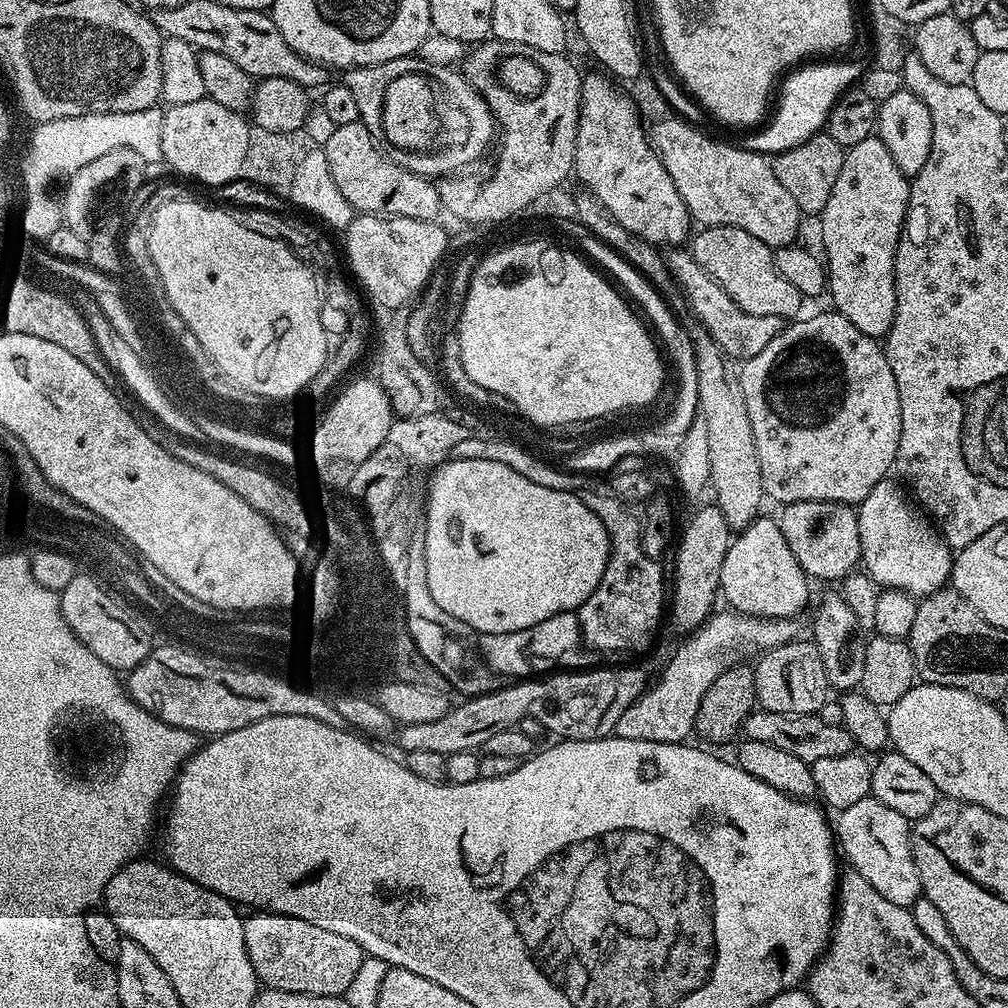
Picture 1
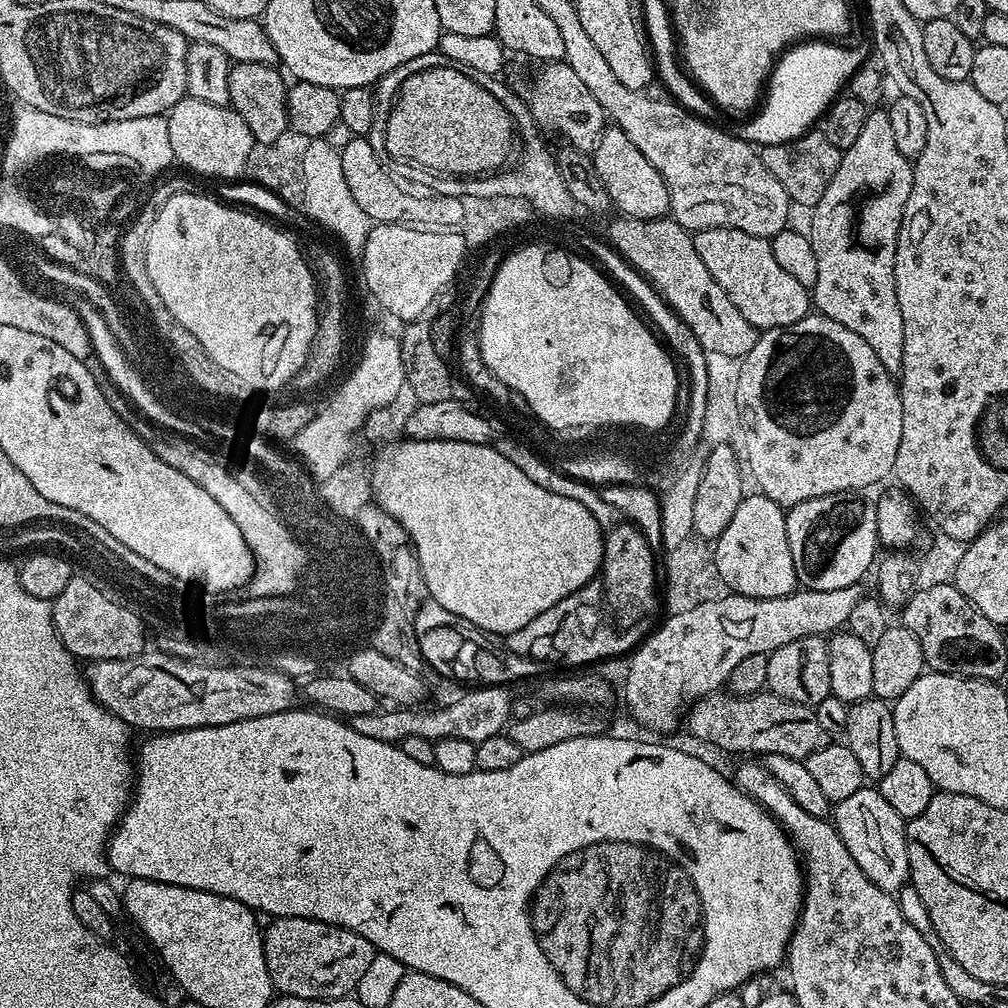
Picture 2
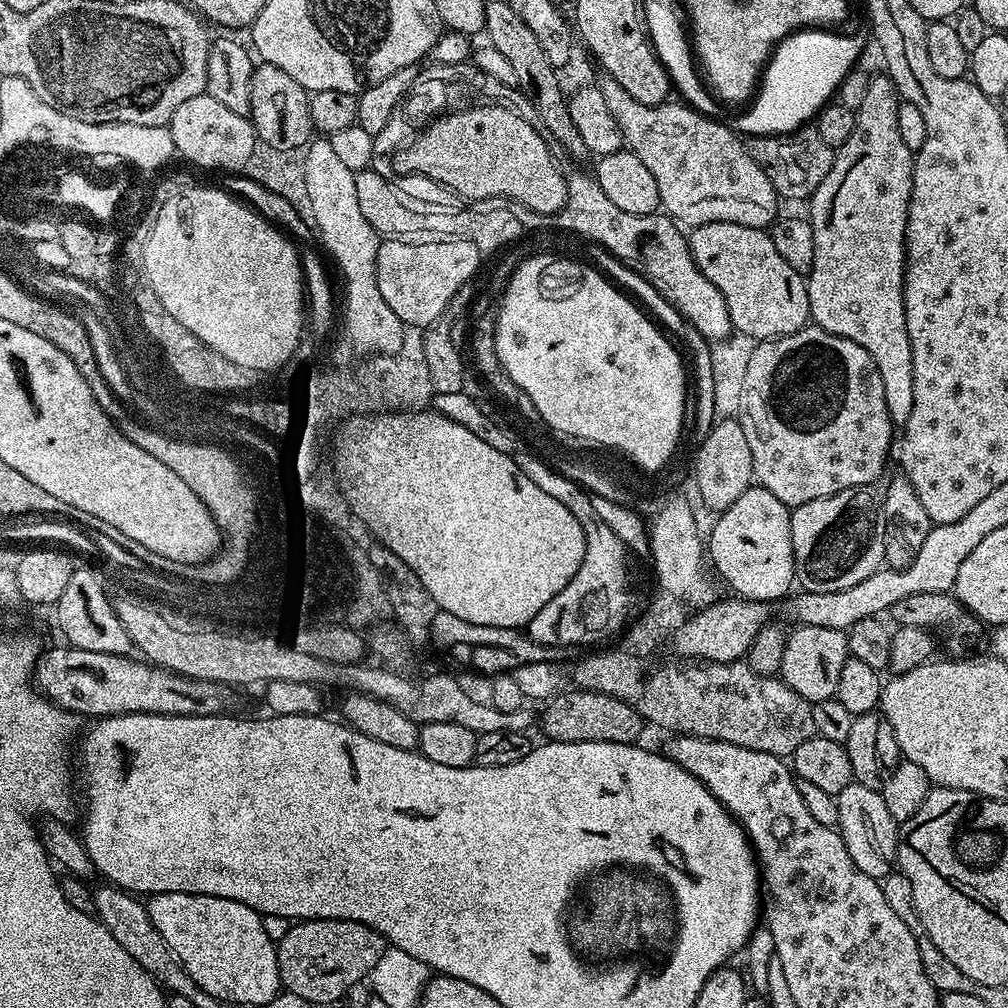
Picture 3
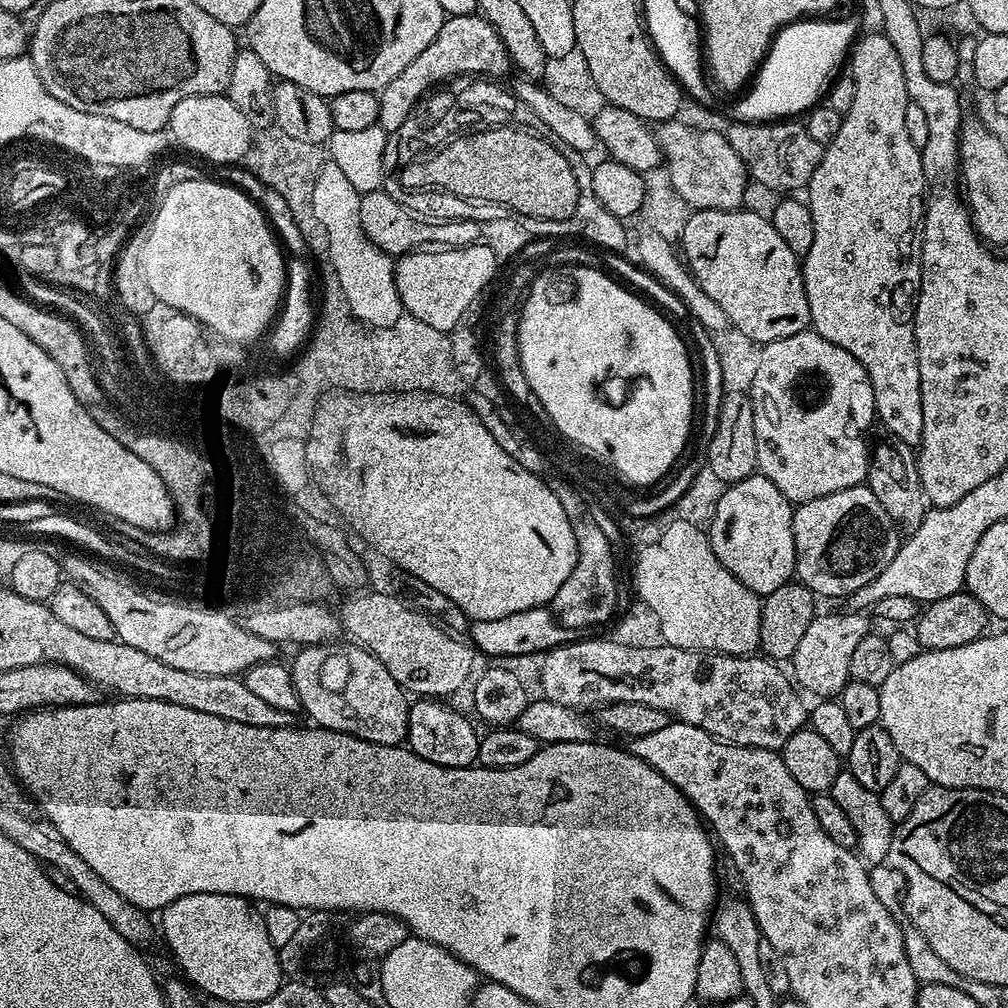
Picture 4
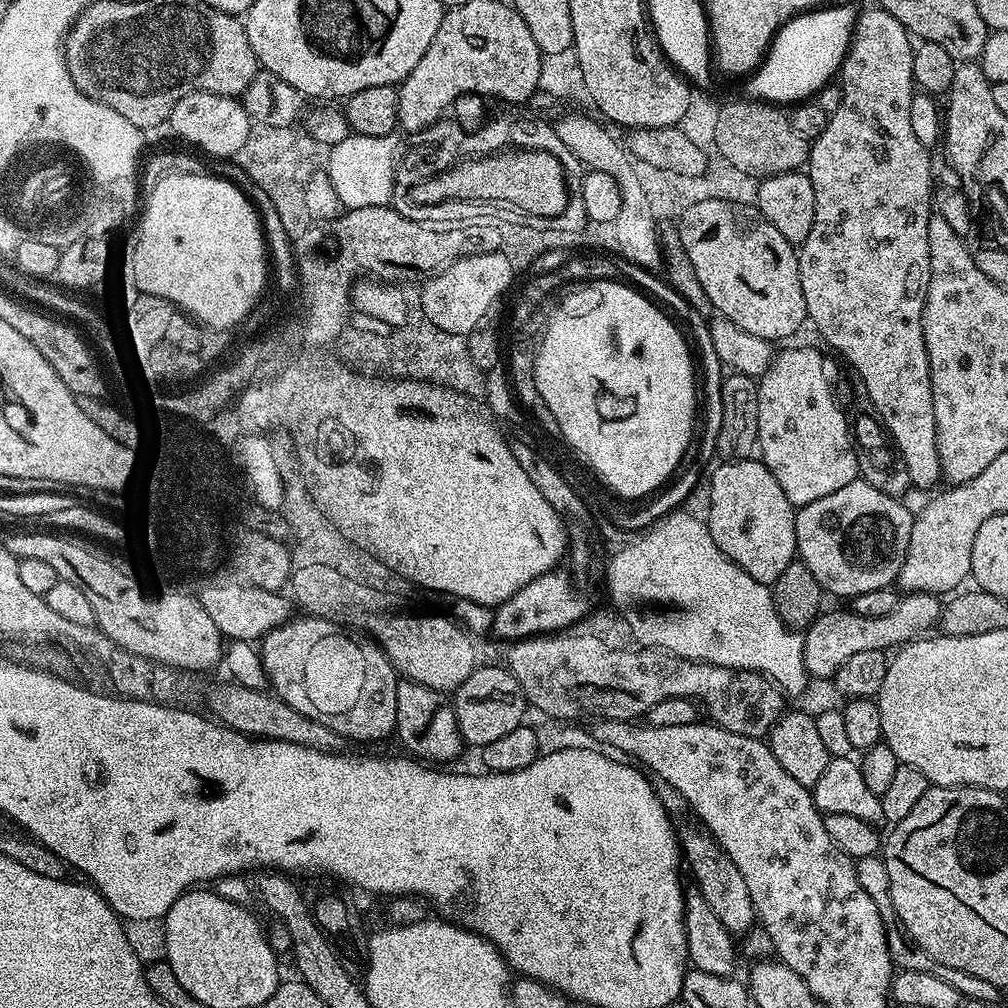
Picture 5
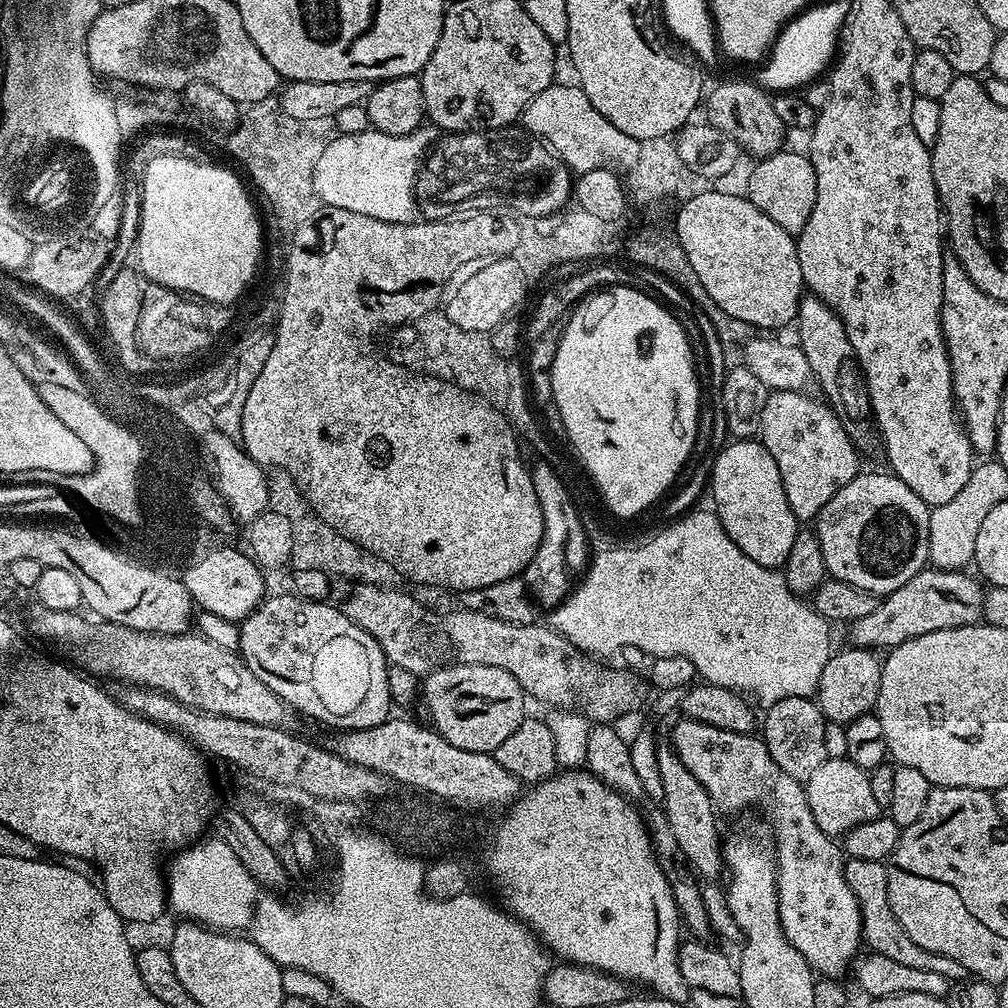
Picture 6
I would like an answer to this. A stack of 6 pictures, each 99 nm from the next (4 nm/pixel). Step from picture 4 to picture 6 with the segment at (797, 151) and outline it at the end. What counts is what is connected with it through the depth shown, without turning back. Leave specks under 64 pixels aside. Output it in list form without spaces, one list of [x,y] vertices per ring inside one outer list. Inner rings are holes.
[[[724,80],[712,88],[712,93],[707,93],[702,104],[707,123],[713,128],[722,130],[736,145],[749,157],[763,158],[772,156],[785,147],[784,135],[786,129],[778,118],[772,105],[772,96],[769,95],[759,83],[752,80]]]

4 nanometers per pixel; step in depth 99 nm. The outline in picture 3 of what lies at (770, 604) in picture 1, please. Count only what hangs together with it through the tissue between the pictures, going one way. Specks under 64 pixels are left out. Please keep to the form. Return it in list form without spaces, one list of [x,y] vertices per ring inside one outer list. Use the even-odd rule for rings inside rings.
[[[759,486],[747,488],[732,506],[719,513],[712,536],[706,540],[706,552],[711,567],[712,564],[716,567],[715,575],[720,575],[737,597],[780,602],[793,591],[796,567],[792,553],[792,513],[770,490]]]

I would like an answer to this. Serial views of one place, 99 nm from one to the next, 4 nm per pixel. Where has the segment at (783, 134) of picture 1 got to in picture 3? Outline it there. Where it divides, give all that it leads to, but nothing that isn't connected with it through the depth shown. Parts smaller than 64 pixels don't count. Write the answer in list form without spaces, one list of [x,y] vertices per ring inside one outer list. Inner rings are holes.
[[[805,29],[780,41],[765,65],[754,104],[732,122],[737,133],[753,137],[793,132],[819,113],[839,89],[845,74],[857,65],[868,43],[865,31],[850,36],[832,32],[835,31]]]

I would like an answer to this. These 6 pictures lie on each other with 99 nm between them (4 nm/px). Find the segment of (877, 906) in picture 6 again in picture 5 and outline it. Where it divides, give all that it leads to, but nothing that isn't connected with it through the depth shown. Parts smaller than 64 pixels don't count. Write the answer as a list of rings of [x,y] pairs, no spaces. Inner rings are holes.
[[[883,855],[867,856],[855,861],[855,866],[856,877],[859,884],[862,885],[862,890],[866,890],[866,894],[870,894],[870,902],[874,902],[874,906],[878,906],[878,914],[882,914],[882,922],[886,930],[886,942],[892,955],[892,963],[897,969],[922,970],[922,974],[942,978],[942,982],[950,982],[950,986],[954,986],[954,990],[958,990],[964,1000],[997,1002],[1001,999],[1002,990],[998,986],[994,986],[994,982],[985,982],[983,978],[978,978],[974,974],[966,974],[966,970],[954,970],[942,966],[942,962],[930,958],[930,954],[926,954],[926,950],[922,950],[922,946],[918,946],[914,942],[914,938],[910,938],[910,934],[904,929],[898,914],[894,910],[894,902],[890,902],[890,874],[886,874],[886,862]]]

